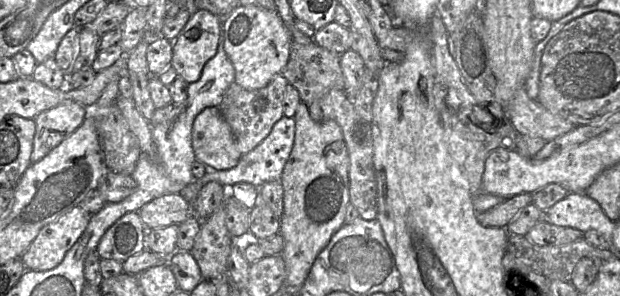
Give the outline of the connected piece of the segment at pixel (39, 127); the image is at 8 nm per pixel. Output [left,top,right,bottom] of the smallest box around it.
[31,101,87,162]

